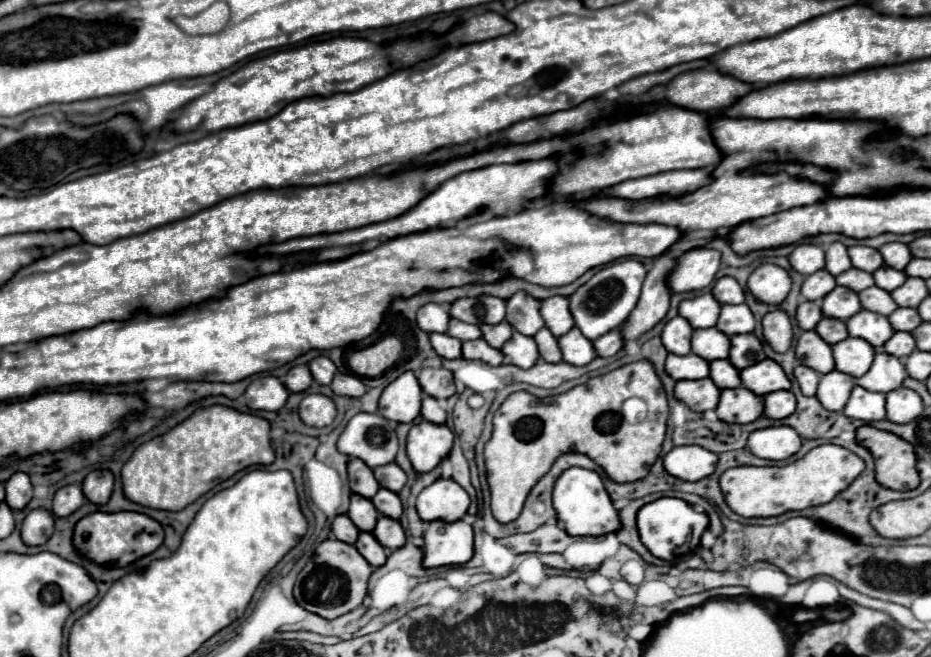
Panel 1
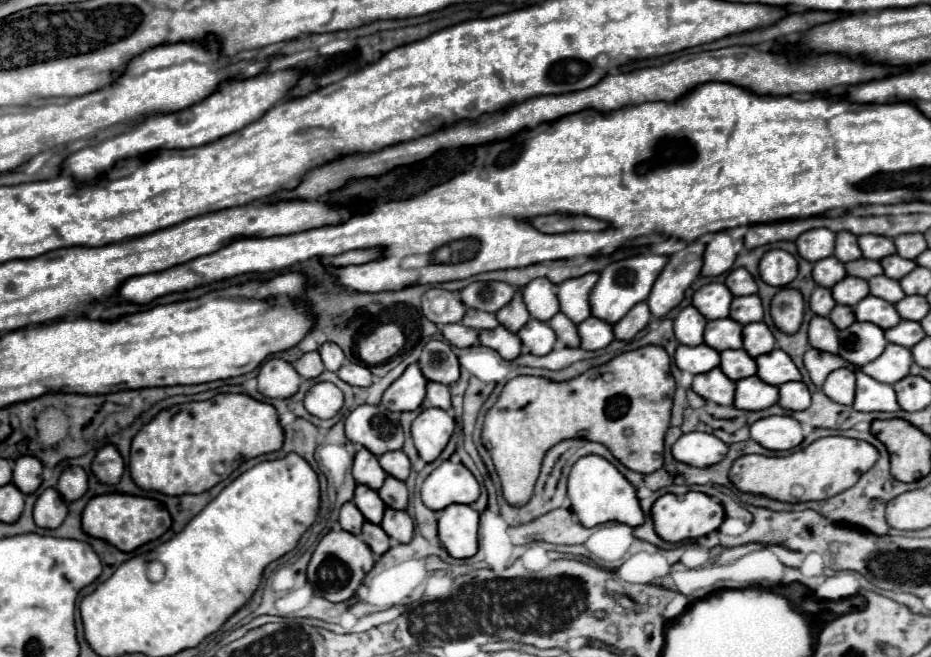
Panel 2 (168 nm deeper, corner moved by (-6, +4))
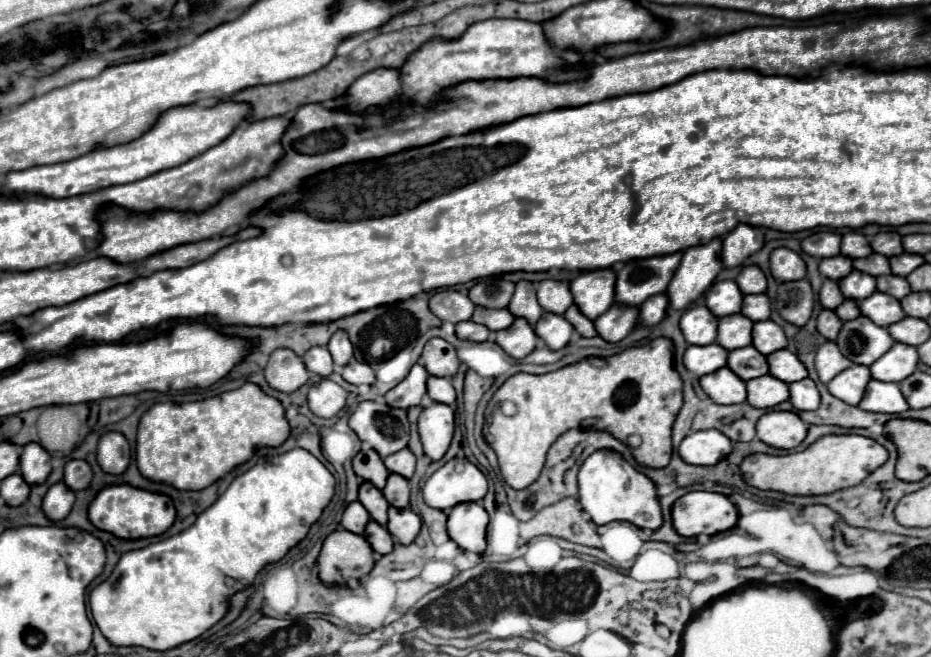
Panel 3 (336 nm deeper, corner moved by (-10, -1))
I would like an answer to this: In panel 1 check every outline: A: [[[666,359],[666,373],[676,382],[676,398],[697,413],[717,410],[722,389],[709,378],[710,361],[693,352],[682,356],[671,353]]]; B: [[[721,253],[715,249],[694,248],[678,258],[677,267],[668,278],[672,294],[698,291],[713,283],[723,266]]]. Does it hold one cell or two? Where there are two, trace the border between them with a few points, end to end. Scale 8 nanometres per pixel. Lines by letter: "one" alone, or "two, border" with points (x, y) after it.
A: two, border (708, 377), (681, 379), (676, 382)
B: one

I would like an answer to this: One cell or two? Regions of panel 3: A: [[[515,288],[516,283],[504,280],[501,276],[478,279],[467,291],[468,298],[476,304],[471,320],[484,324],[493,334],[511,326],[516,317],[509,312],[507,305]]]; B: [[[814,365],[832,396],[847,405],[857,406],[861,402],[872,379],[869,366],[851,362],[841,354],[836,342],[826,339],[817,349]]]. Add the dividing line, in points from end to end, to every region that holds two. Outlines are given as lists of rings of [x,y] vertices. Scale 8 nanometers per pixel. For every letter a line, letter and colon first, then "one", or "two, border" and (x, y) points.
A: two, border (476, 306), (491, 308), (506, 308)
B: two, border (854, 363), (840, 371), (826, 385)

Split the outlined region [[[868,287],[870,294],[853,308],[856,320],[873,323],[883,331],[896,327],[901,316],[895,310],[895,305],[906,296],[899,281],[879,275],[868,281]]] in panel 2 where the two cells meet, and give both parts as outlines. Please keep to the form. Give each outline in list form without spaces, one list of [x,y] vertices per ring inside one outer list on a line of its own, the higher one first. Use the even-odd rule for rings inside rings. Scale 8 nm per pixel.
[[[879,275],[878,277],[872,277],[868,281],[868,287],[870,289],[870,295],[883,298],[884,301],[891,302],[896,305],[905,298],[905,293],[901,289],[899,281],[890,279],[885,275]]]
[[[870,294],[861,299],[853,311],[857,321],[873,323],[881,327],[883,331],[896,327],[901,321],[901,316],[895,310],[895,305]]]

